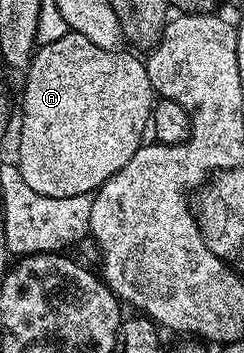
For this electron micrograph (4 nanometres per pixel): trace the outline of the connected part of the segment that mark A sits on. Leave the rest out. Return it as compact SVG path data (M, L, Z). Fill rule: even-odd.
M70 32L61 36L61 40L53 40L53 44L45 44L36 49L31 60L31 67L25 72L27 83L23 86L23 123L19 126L19 158L17 158L17 165L21 176L24 177L25 184L33 188L35 192L51 197L94 195L95 191L104 186L113 175L121 172L121 168L125 168L125 164L129 164L129 160L133 160L133 152L137 152L139 147L144 145L143 133L145 135L148 133L151 108L157 101L157 95L149 80L146 61L142 57L134 58L125 51L126 49L123 48L117 50L97 48L97 44L93 44L93 40L85 40L85 36Z

